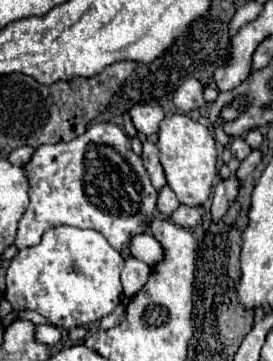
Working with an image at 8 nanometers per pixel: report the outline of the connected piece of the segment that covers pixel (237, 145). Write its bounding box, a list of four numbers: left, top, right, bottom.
[230,137,250,159]

